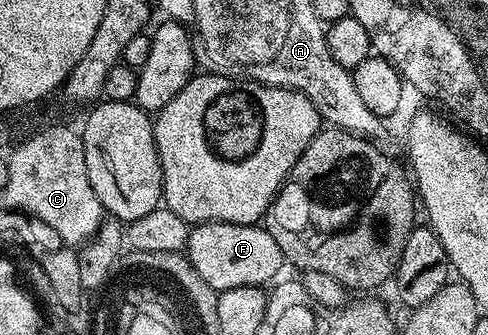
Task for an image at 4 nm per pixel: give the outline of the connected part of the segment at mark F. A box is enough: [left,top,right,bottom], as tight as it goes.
[187,221,286,291]

